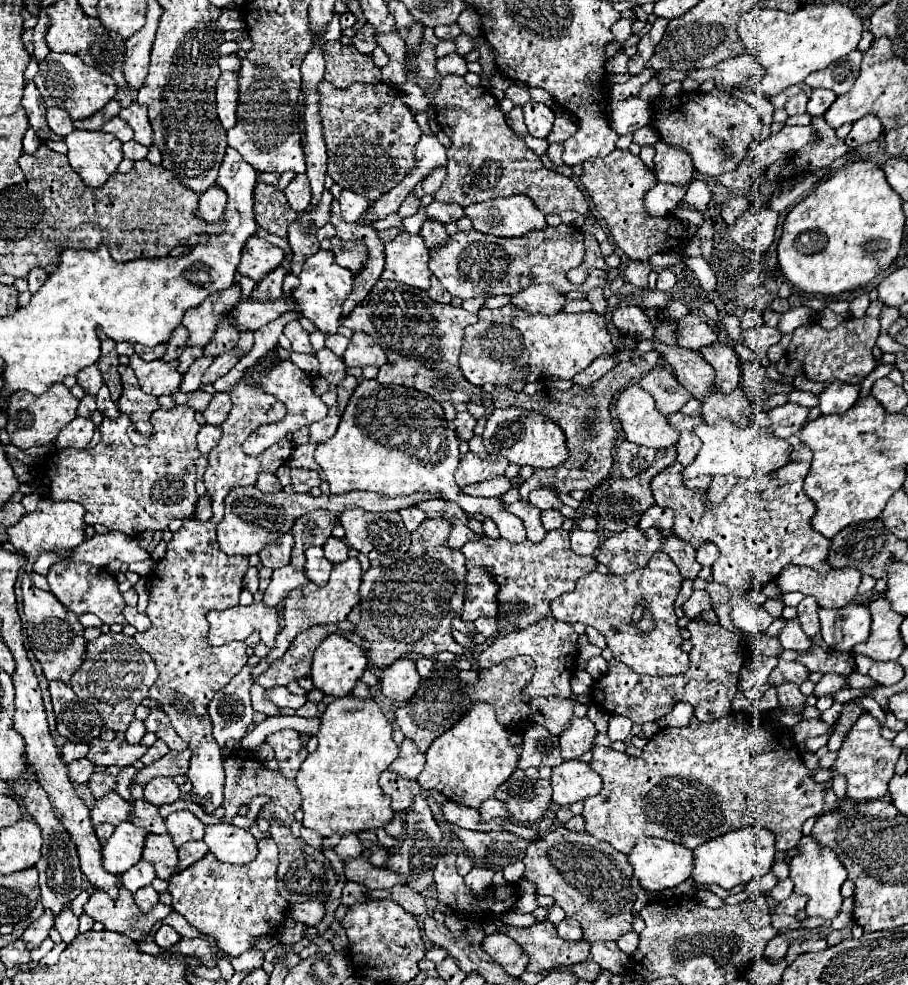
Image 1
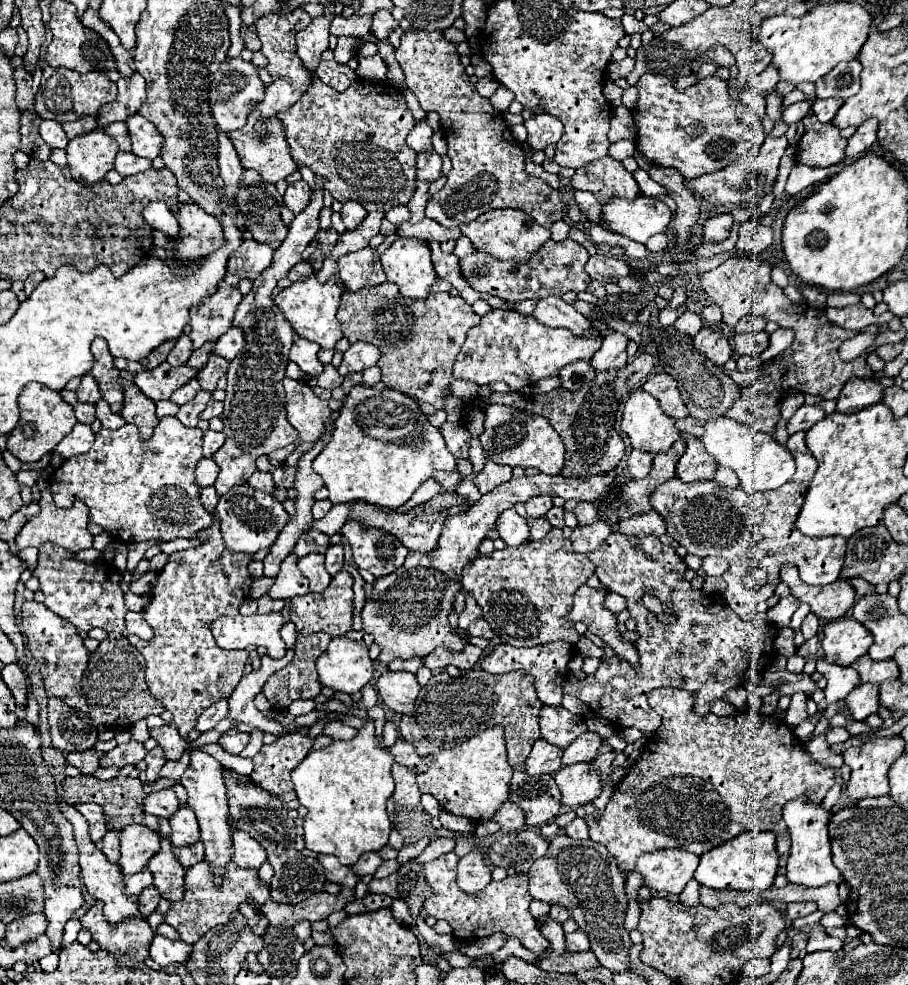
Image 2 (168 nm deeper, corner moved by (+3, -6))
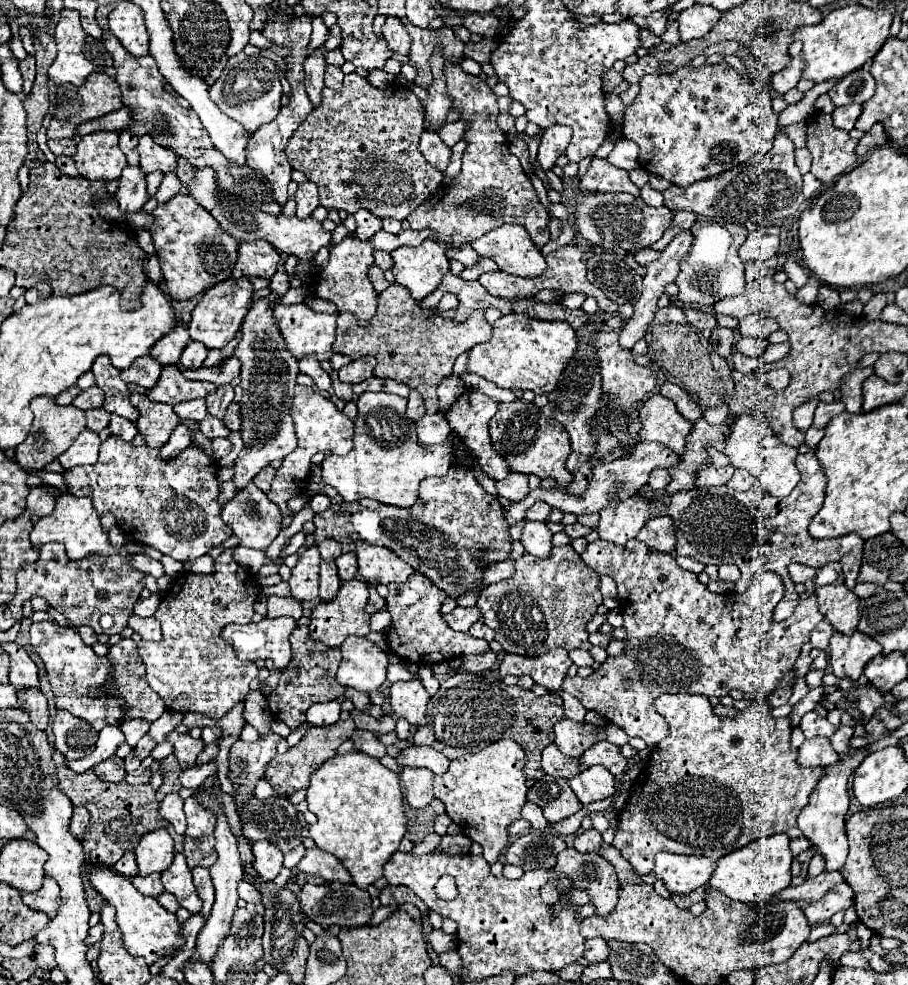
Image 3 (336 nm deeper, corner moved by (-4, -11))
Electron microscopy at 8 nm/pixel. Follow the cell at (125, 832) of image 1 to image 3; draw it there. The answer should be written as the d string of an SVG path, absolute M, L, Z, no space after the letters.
M158 829L150 835L144 835L134 853L140 875L150 875L156 871L162 873L170 867L174 859L174 841L166 829Z

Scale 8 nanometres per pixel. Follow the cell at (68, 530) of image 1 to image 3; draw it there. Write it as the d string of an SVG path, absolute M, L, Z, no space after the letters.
M62 493L56 499L56 507L50 515L40 517L30 533L30 541L34 547L40 547L44 543L64 543L66 545L66 553L72 561L82 559L86 555L98 553L98 555L116 555L116 553L124 553L122 549L116 549L110 545L108 541L108 533L102 529L100 525L100 515L96 513L92 499L90 497L74 497L70 493Z

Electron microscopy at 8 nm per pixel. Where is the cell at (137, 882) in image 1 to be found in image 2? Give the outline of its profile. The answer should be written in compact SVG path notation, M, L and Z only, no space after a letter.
M143 868L137 874L125 876L125 894L127 896L137 896L143 888L147 888L151 884L153 884L153 876L151 876L151 872L147 868Z

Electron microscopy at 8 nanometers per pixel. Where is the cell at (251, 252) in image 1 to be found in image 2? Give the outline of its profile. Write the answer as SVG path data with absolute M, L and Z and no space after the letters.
M251 238L243 240L243 246L231 254L227 270L229 274L239 274L241 278L255 280L263 270L271 266L273 250L269 246L263 246Z

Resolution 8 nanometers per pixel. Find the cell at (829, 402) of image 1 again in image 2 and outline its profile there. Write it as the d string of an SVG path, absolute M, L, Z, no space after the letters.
M851 380L847 382L847 386L843 386L839 398L837 398L837 412L843 414L851 414L851 412L859 412L865 406L877 404L883 396L883 386L879 382L871 380Z

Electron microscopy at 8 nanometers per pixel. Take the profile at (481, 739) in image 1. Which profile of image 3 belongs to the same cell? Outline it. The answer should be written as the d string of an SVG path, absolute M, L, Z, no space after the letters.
M502 739L480 753L462 755L450 763L444 775L434 777L434 797L446 805L446 813L452 817L466 837L478 841L484 847L482 857L488 863L496 863L504 847L510 843L508 827L520 819L522 805L526 803L526 777L524 777L524 749L512 739Z

